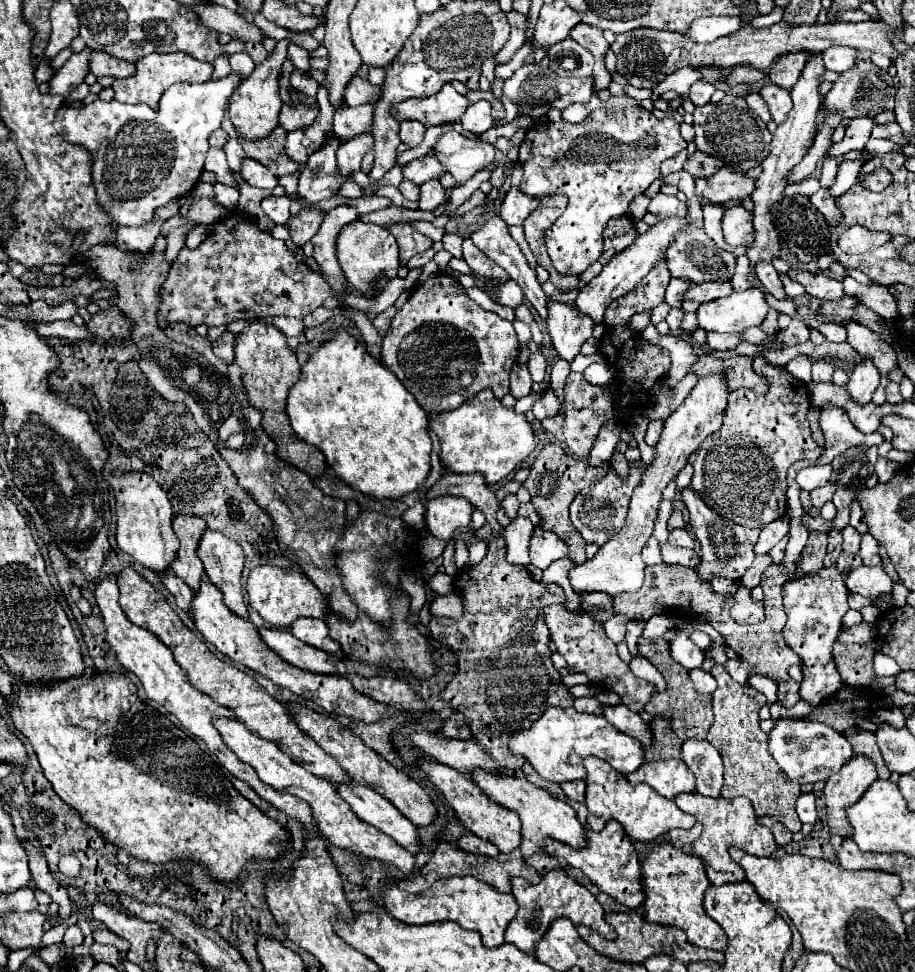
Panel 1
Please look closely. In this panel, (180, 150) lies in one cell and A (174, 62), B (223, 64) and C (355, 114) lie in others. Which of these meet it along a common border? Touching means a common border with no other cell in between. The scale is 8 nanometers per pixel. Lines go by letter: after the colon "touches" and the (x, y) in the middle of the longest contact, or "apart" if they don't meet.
A: touches (161, 94)
B: touches (222, 77)
C: apart

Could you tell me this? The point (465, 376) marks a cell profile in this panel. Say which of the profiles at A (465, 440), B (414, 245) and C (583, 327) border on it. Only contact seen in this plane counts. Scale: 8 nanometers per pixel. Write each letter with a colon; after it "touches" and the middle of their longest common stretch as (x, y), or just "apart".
A: touches (469, 399)
B: apart
C: apart

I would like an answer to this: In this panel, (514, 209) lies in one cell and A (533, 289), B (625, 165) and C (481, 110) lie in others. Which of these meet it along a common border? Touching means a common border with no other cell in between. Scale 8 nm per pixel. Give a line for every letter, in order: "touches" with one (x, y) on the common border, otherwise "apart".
A: touches (502, 219)
B: touches (526, 194)
C: apart

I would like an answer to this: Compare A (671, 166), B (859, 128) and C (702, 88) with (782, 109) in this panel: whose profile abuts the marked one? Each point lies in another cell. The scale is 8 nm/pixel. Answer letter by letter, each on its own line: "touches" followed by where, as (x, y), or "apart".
A: apart
B: apart
C: apart

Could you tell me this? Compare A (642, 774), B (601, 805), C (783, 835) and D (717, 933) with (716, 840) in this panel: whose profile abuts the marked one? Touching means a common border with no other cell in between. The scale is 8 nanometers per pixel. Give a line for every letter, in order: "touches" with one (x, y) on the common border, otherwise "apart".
A: touches (683, 793)
B: touches (684, 811)
C: touches (768, 829)
D: touches (704, 865)

